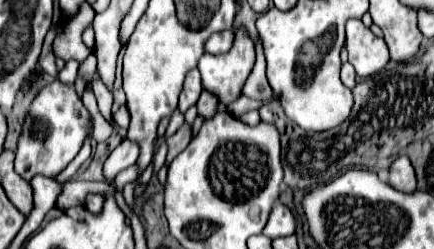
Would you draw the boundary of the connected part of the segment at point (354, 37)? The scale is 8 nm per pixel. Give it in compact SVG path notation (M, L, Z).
M349 19L347 25L347 53L357 77L375 75L389 61L389 49L383 39L375 37L361 19Z

